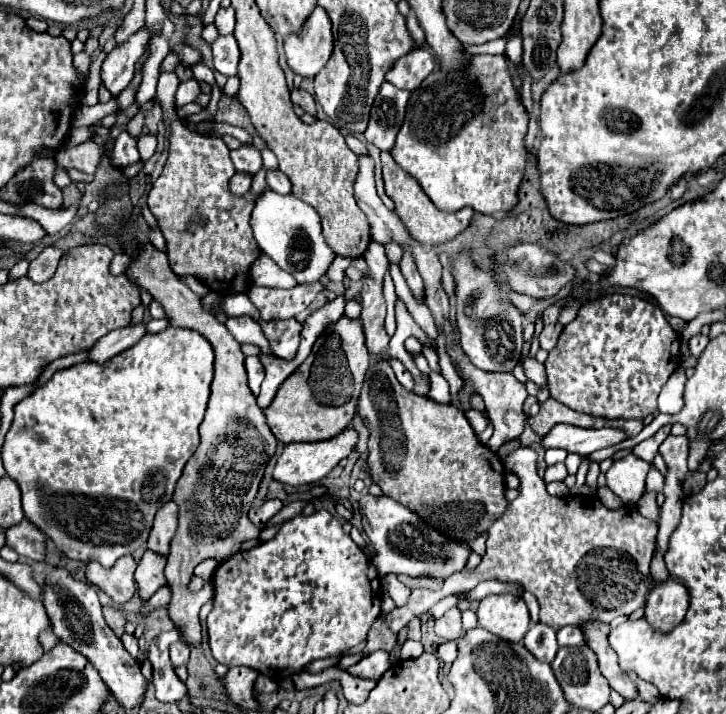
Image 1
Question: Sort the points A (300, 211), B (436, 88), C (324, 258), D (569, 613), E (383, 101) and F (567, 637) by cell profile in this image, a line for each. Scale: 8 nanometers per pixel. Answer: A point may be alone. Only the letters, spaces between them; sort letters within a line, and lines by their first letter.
A C
B
D
E
F

